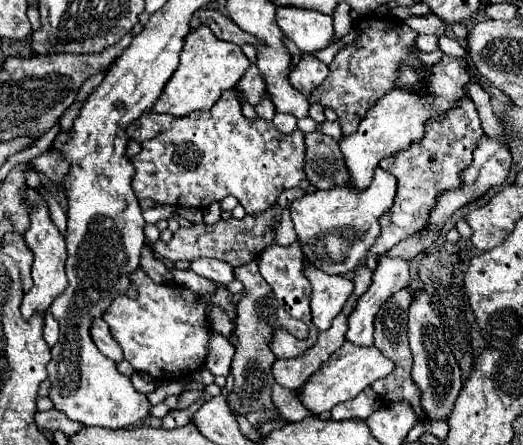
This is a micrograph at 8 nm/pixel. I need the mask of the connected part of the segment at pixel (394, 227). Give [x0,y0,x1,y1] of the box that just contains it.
[371,98,483,256]

